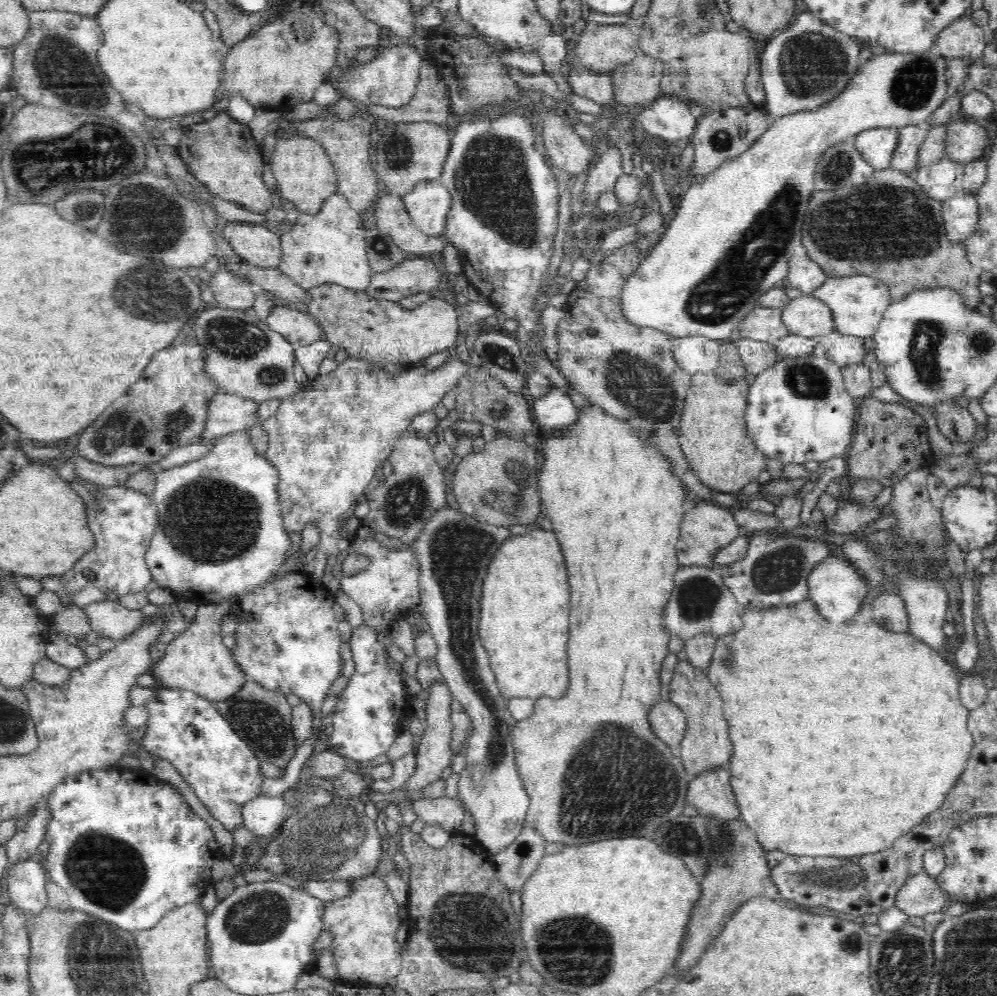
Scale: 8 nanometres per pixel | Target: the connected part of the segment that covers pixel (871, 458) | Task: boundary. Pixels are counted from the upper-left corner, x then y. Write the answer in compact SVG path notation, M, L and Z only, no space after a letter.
M872 396L859 399L857 404L857 422L848 450L847 474L850 477L855 481L876 480L884 487L894 487L910 472L931 465L935 454L922 416L902 403L884 403Z

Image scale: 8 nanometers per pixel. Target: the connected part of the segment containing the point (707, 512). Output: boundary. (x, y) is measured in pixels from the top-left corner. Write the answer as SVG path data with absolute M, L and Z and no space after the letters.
M704 500L696 501L687 508L680 524L680 536L676 546L678 564L682 567L692 565L716 567L714 562L716 552L741 534L741 529L733 518L733 510L710 505Z

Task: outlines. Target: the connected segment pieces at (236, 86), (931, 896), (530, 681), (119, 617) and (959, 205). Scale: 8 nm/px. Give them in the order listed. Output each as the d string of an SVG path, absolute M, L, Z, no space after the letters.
M299 7L262 26L264 28L256 28L250 38L230 50L220 80L225 88L224 96L232 98L242 92L241 95L255 109L275 111L300 101L312 101L314 89L338 64L336 52L340 38L337 30L312 9Z
M926 871L911 876L898 890L894 906L908 916L921 916L943 910L949 899L936 879Z
M537 529L524 535L511 534L495 552L485 576L480 602L480 640L490 656L490 668L499 691L507 700L516 697L550 696L560 698L569 685L568 668L568 612L570 592L568 574L560 544L554 532Z
M118 601L92 602L83 609L89 618L92 632L110 637L116 642L132 635L146 620L140 608L130 610Z
M962 192L946 199L942 206L942 220L950 240L966 240L976 230L979 221L975 195Z

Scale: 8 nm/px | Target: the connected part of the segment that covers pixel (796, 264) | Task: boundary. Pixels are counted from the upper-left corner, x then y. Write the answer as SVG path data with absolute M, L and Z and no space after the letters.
M792 257L789 261L787 274L790 286L798 288L802 293L810 295L816 288L826 282L828 276L822 267L810 258Z

